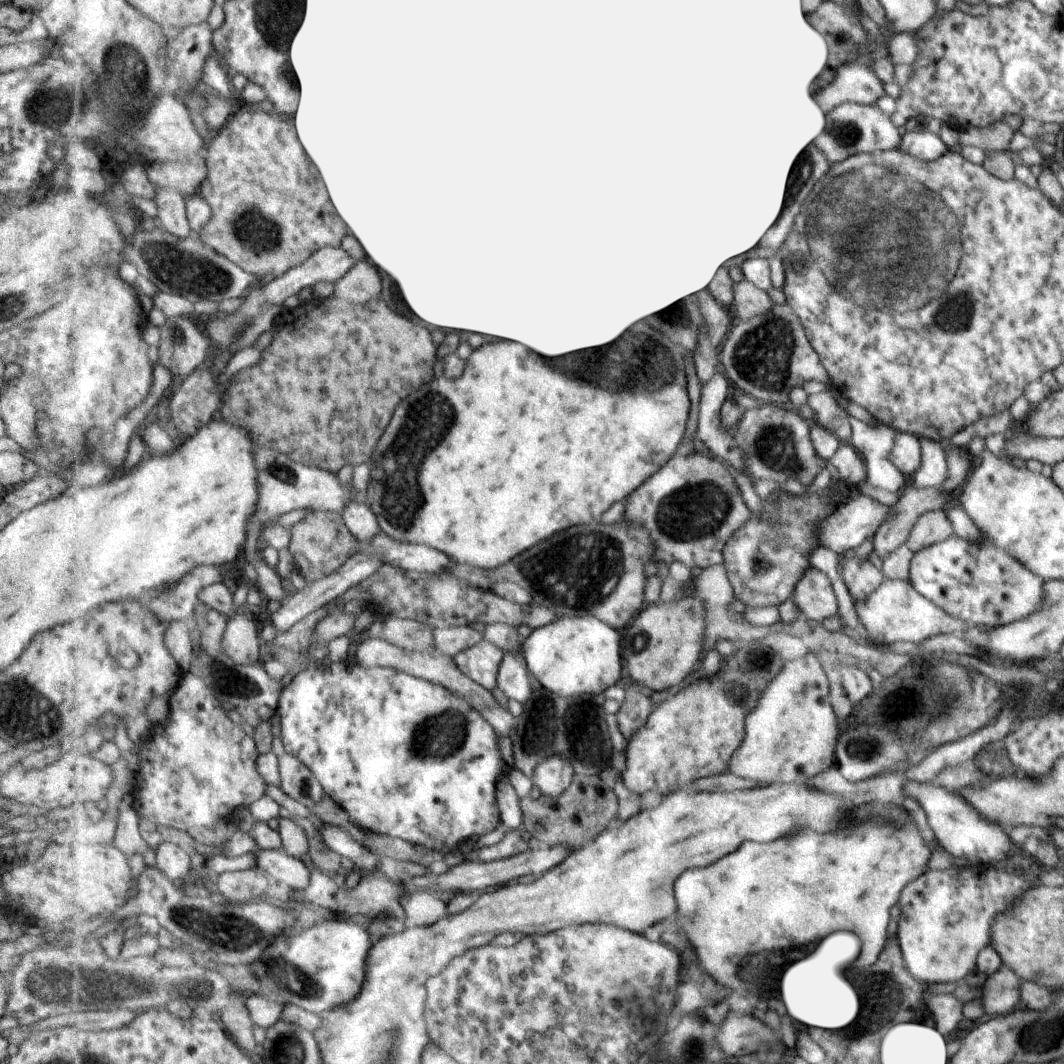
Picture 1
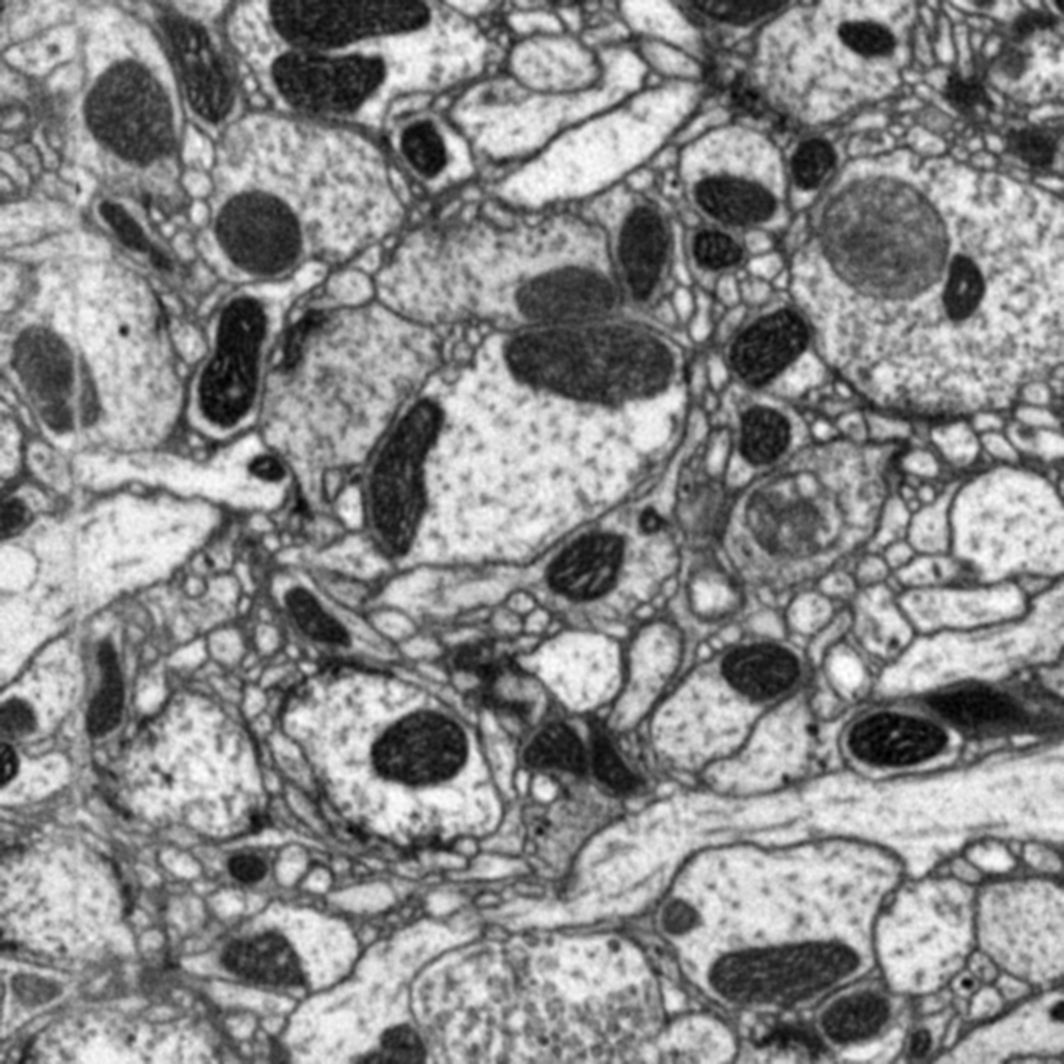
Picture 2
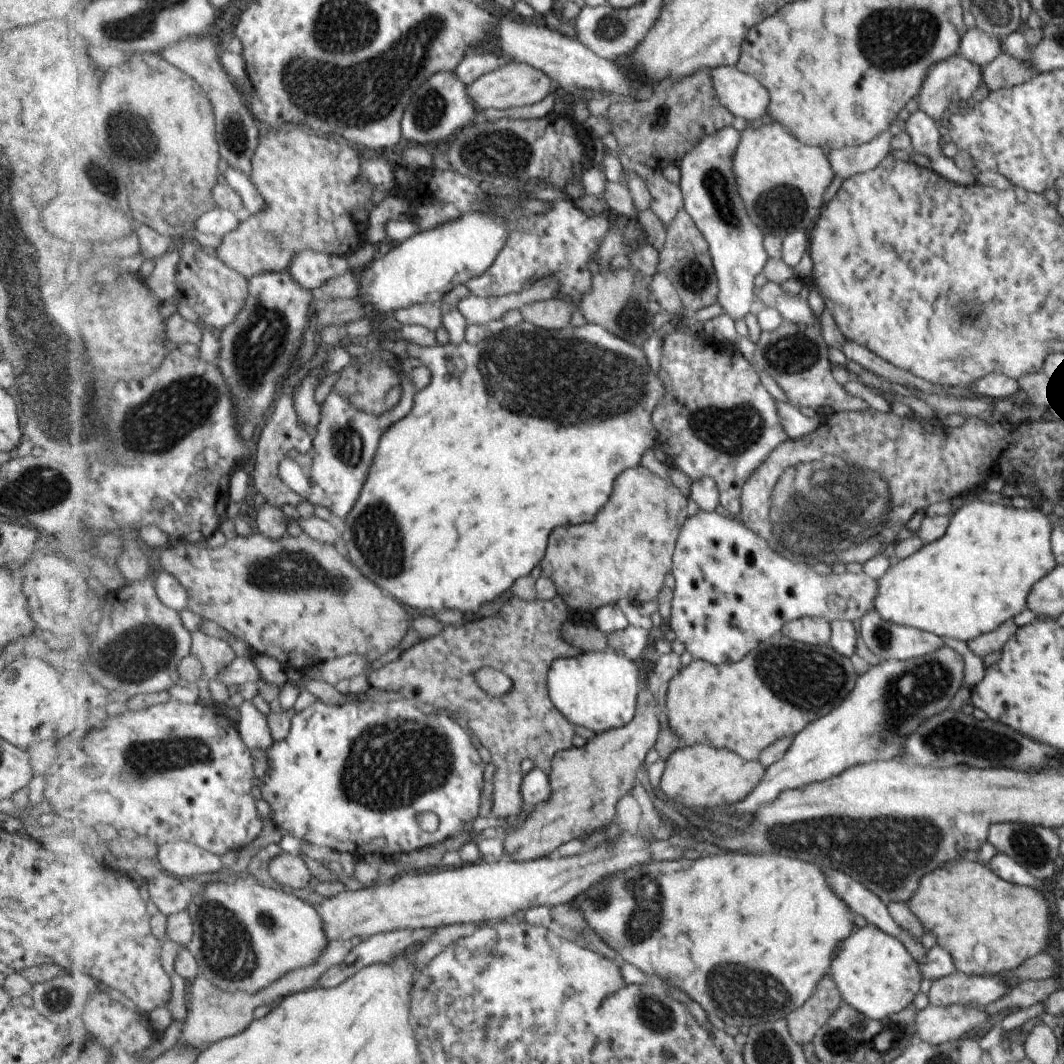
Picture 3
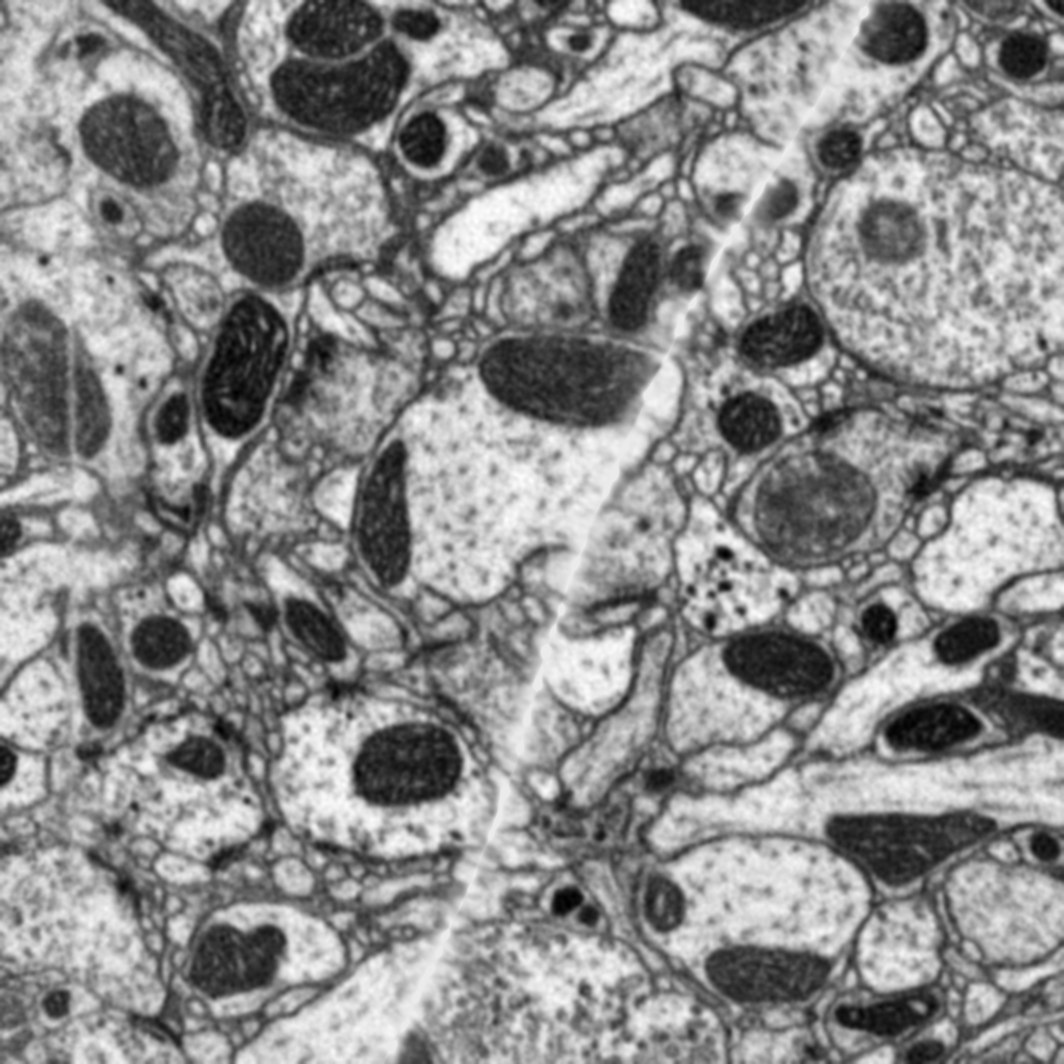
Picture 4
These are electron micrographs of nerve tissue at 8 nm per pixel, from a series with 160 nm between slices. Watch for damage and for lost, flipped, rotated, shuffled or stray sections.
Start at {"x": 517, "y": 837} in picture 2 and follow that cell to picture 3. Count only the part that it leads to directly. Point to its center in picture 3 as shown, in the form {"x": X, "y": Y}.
{"x": 527, "y": 641}

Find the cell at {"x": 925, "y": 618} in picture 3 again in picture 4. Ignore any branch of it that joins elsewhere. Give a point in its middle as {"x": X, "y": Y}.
{"x": 998, "y": 529}

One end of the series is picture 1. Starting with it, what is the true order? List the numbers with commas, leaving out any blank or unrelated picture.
1, 2, 4, 3

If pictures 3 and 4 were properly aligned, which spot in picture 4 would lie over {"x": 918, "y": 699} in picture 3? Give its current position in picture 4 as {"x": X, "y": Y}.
{"x": 922, "y": 690}

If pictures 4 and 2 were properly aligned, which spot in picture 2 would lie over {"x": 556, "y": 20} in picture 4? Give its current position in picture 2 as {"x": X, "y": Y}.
{"x": 560, "y": 11}

